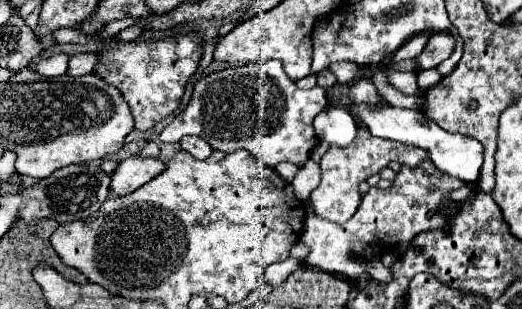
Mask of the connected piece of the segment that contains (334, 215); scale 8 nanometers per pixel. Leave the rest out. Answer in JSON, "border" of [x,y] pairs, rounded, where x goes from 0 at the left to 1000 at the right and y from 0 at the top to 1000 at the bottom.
{"border":[[[686,417],[686,437],[670,476],[659,476],[659,482],[655,476],[632,476],[621,495],[621,508],[613,515],[617,586],[594,625],[602,689],[625,715],[636,715],[636,722],[663,722],[686,676],[686,657],[690,657],[686,592],[690,586],[724,560],[747,521],[762,521],[762,528],[778,528],[782,540],[797,540],[812,515],[816,515],[816,495],[801,476],[755,463],[747,450],[724,450],[709,430],[701,430],[701,417]]]}

